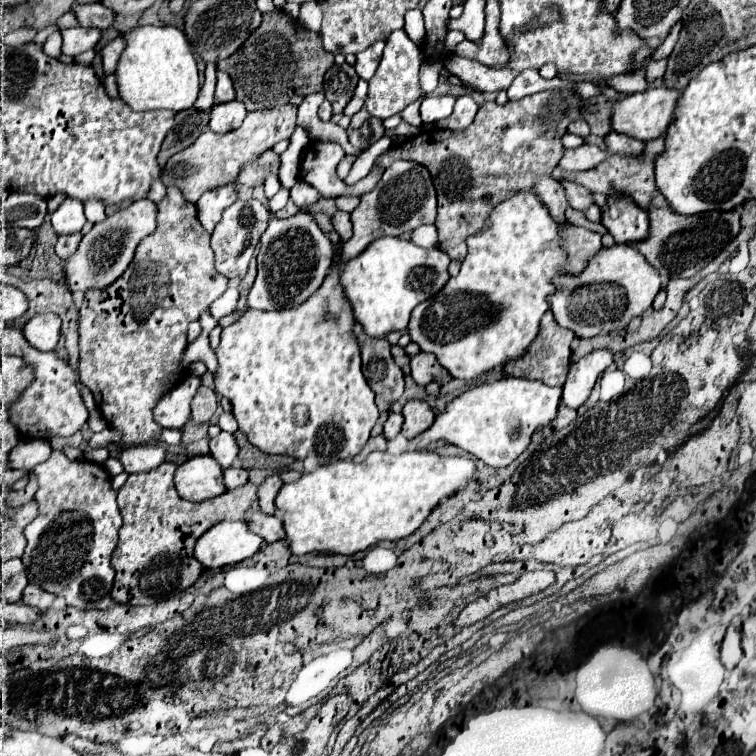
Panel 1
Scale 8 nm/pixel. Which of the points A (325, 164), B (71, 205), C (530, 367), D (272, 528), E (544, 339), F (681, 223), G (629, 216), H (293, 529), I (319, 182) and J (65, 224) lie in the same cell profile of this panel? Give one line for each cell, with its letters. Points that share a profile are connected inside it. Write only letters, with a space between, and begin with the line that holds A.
A I
B J
C E
D
F
G
H

